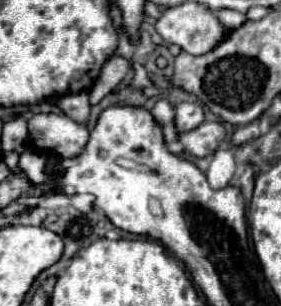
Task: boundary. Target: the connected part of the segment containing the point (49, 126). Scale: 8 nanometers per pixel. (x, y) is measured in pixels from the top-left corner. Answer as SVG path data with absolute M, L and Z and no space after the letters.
M35 114L29 120L29 138L37 150L69 158L87 144L89 130L65 114Z

